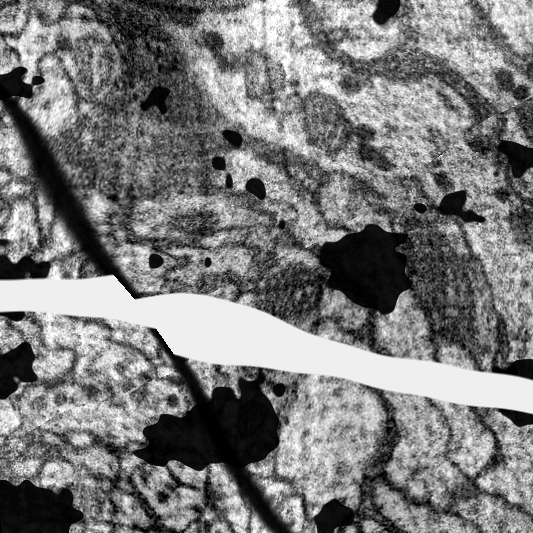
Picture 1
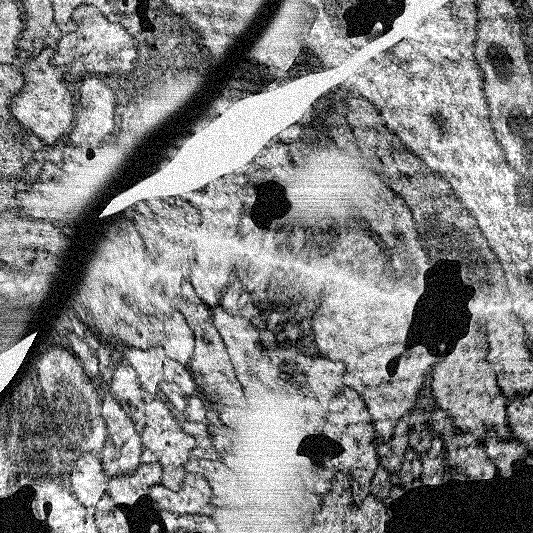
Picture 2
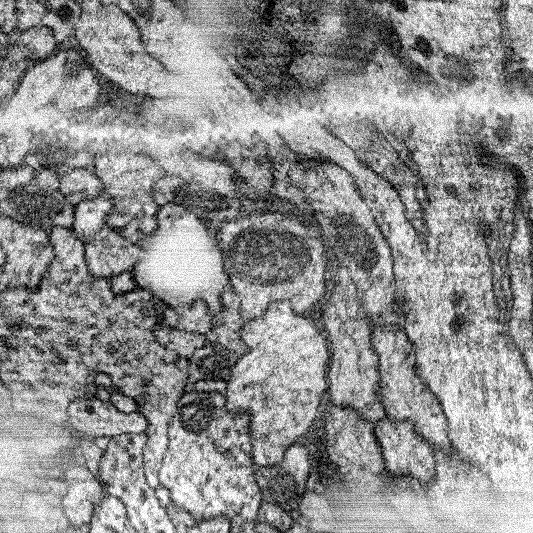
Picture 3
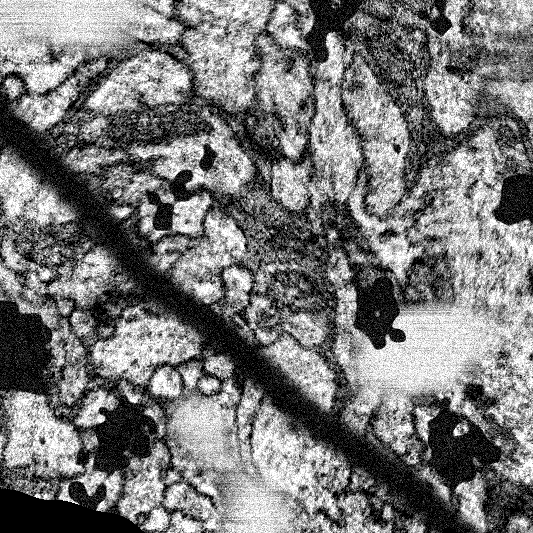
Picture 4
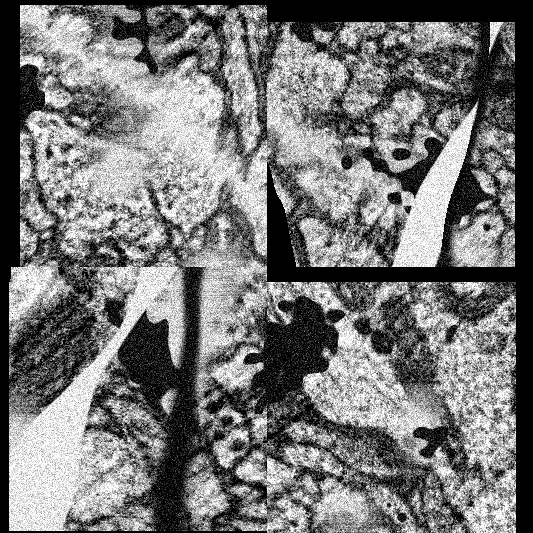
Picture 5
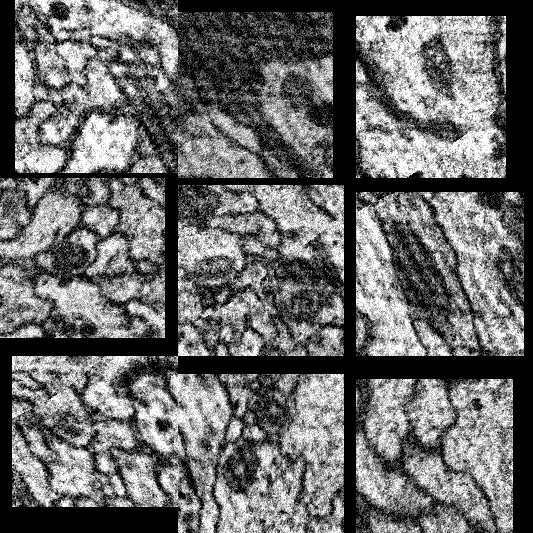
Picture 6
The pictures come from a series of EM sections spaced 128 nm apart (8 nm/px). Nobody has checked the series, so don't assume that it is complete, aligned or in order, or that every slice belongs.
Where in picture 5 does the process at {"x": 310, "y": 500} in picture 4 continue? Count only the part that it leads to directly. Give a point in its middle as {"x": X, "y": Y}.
{"x": 91, "y": 181}

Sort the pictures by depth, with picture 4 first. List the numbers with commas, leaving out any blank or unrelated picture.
4, 3, 6, 1, 2, 5

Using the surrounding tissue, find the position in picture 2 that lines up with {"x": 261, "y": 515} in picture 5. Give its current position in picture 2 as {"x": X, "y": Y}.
{"x": 226, "y": 461}

